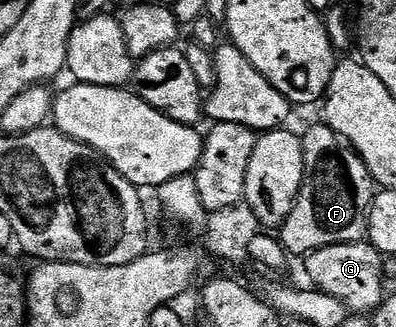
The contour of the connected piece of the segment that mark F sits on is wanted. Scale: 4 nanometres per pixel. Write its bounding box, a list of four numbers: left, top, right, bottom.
[278,124,374,256]

